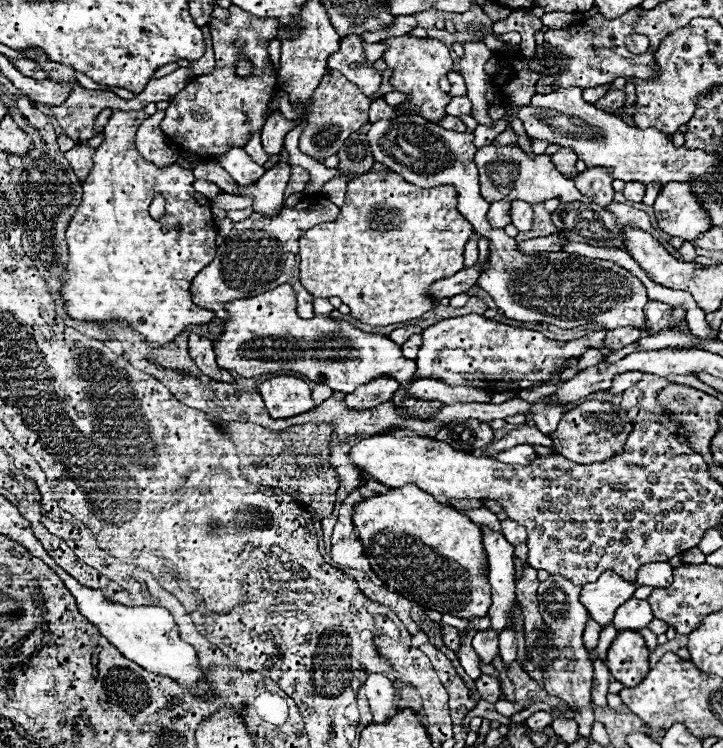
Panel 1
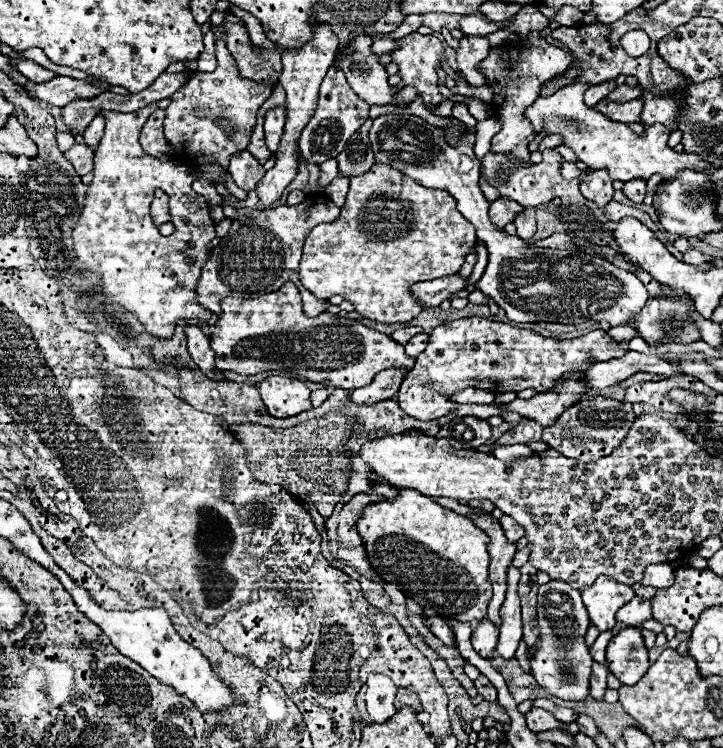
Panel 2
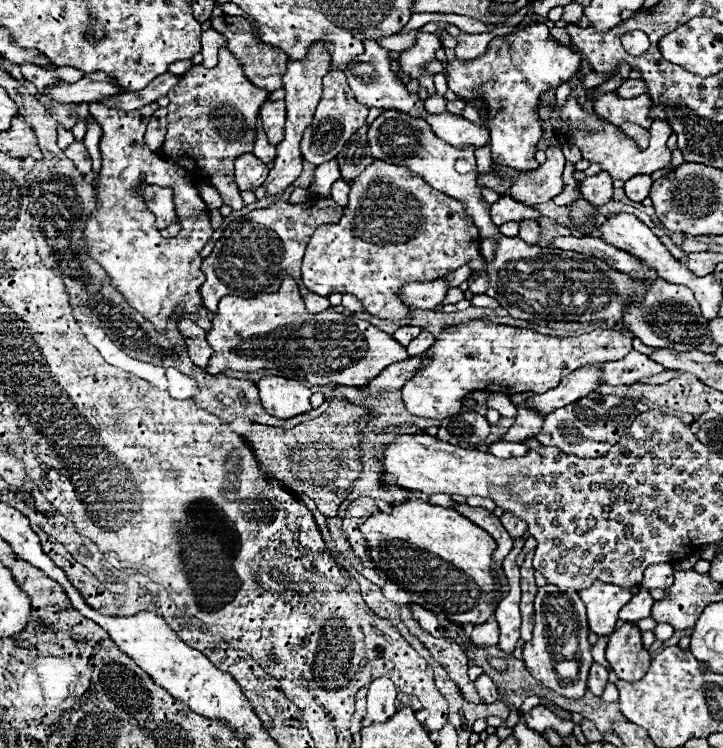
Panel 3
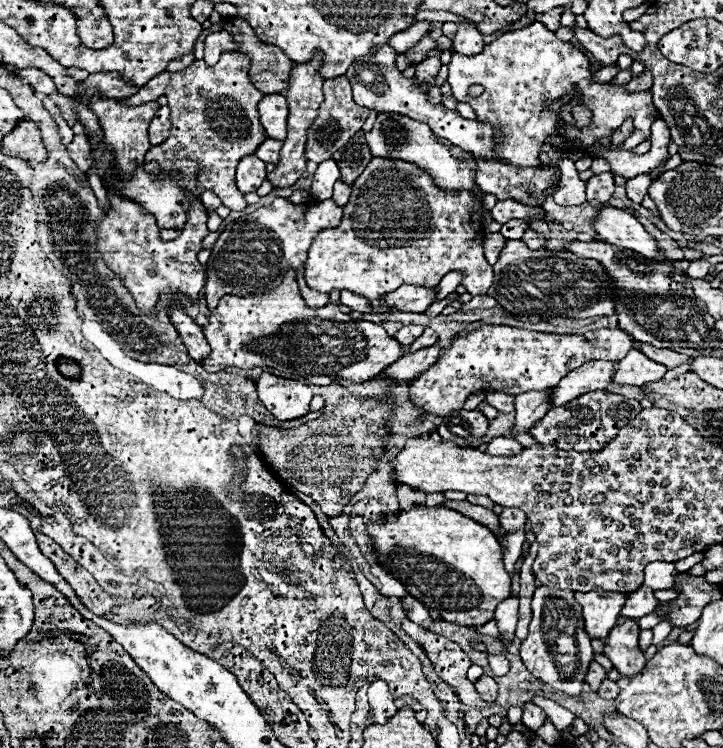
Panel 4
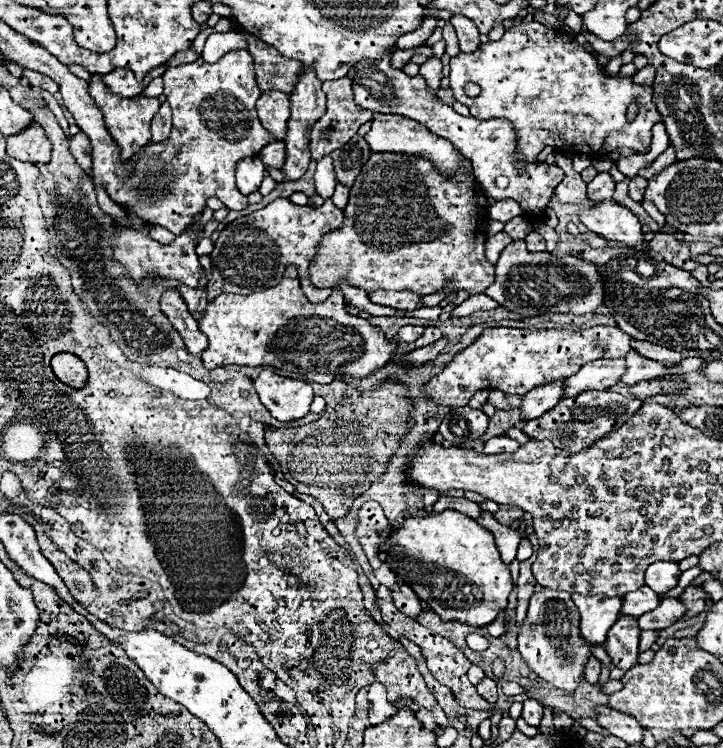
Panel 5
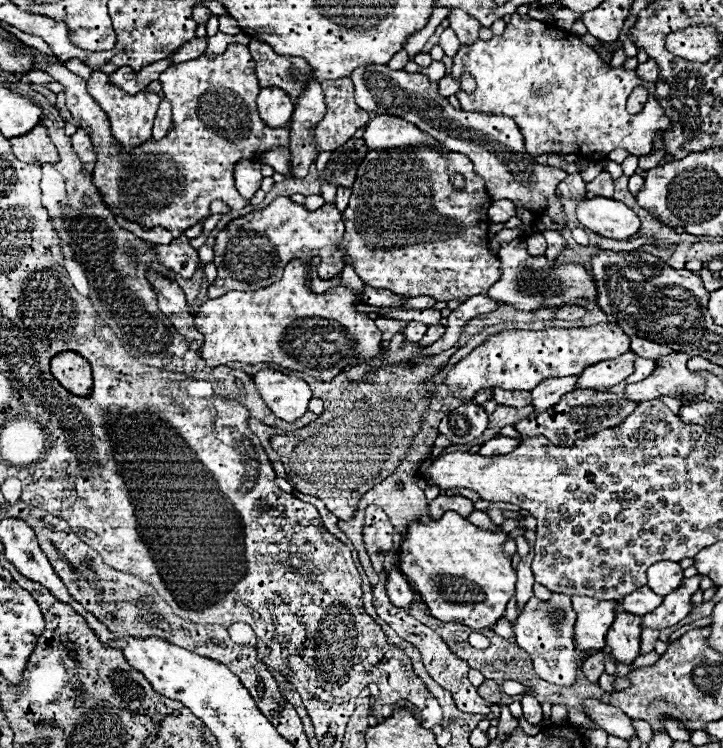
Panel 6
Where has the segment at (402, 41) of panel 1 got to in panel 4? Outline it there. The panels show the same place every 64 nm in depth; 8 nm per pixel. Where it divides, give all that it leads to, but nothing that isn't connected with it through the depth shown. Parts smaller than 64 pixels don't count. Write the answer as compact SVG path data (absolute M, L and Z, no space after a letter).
M426 34L414 48L410 48L410 50L406 52L406 58L410 60L410 66L416 66L416 64L420 64L422 60L426 60L428 54L430 54L434 48L436 48L436 40L432 40L432 38Z

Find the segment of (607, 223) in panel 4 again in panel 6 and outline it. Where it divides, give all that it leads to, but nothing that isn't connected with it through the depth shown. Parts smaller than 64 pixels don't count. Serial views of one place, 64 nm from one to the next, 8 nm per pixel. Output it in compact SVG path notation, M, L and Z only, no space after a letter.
M588 198L576 206L580 224L604 238L630 240L640 230L638 216L612 198Z

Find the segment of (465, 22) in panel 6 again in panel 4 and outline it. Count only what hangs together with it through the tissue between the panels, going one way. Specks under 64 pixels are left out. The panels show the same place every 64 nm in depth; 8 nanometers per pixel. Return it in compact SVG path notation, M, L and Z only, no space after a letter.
M458 24L458 32L454 36L454 52L472 56L472 54L480 54L480 50L484 50L484 36L472 26Z

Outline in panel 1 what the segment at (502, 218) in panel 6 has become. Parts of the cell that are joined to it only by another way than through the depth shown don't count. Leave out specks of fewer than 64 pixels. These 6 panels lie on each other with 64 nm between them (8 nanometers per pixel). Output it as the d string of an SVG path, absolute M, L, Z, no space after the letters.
M508 200L492 202L486 220L490 222L492 228L504 228L506 224L510 224L510 202Z

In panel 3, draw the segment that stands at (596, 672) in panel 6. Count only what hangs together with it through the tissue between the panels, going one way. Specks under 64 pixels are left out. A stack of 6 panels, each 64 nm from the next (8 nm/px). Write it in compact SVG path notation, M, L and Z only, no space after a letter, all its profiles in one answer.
M592 664L592 668L590 668L590 676L588 676L588 686L590 686L590 692L592 694L596 694L596 696L600 696L600 692L602 692L602 686L606 686L606 682L608 682L608 668L604 668L604 666L600 666L600 664Z

